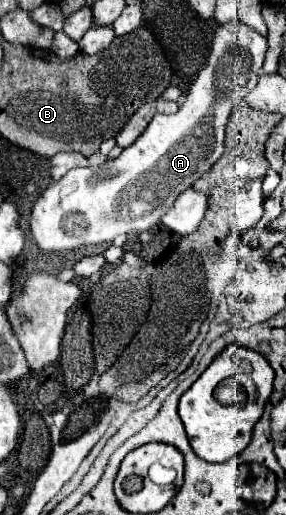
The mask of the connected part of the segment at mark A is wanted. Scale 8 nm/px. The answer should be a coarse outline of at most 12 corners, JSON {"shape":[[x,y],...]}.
{"shape":[[219,26],[175,114],[29,214],[47,252],[155,226],[221,158],[267,38]]}

